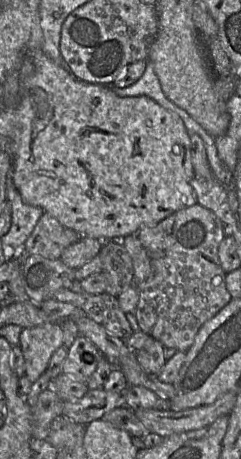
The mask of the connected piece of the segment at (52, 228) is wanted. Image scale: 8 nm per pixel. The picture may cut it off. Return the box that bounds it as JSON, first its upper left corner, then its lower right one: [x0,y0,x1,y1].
[22,212,80,259]

